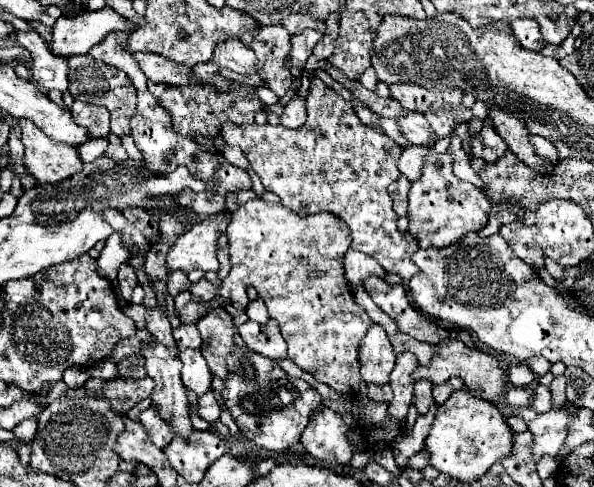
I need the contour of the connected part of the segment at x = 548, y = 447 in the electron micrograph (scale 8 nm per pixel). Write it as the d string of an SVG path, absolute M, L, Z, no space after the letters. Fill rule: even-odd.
M568 406L568 410L550 410L538 414L532 422L528 422L528 432L534 436L532 440L532 456L538 462L542 456L556 456L560 446L568 436L568 420L570 414L576 414L576 406Z

